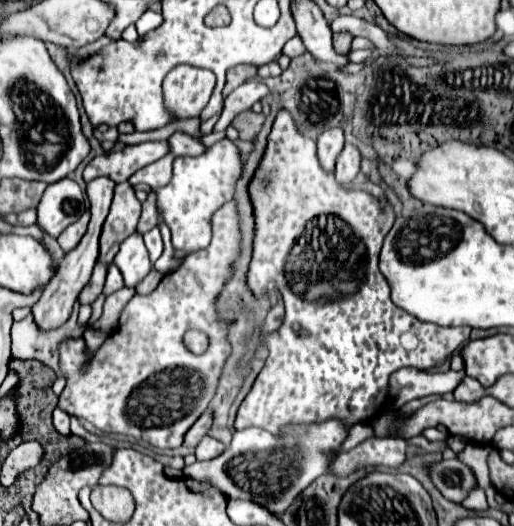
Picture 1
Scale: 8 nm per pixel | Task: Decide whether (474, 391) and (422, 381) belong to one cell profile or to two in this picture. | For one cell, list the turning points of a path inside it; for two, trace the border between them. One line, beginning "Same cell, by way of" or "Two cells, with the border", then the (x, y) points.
Two cells, with the border (453, 392), (457, 388), (457, 385), (459, 385), (459, 383), (461, 383), (461, 381), (464, 379), (464, 376), (466, 374)

